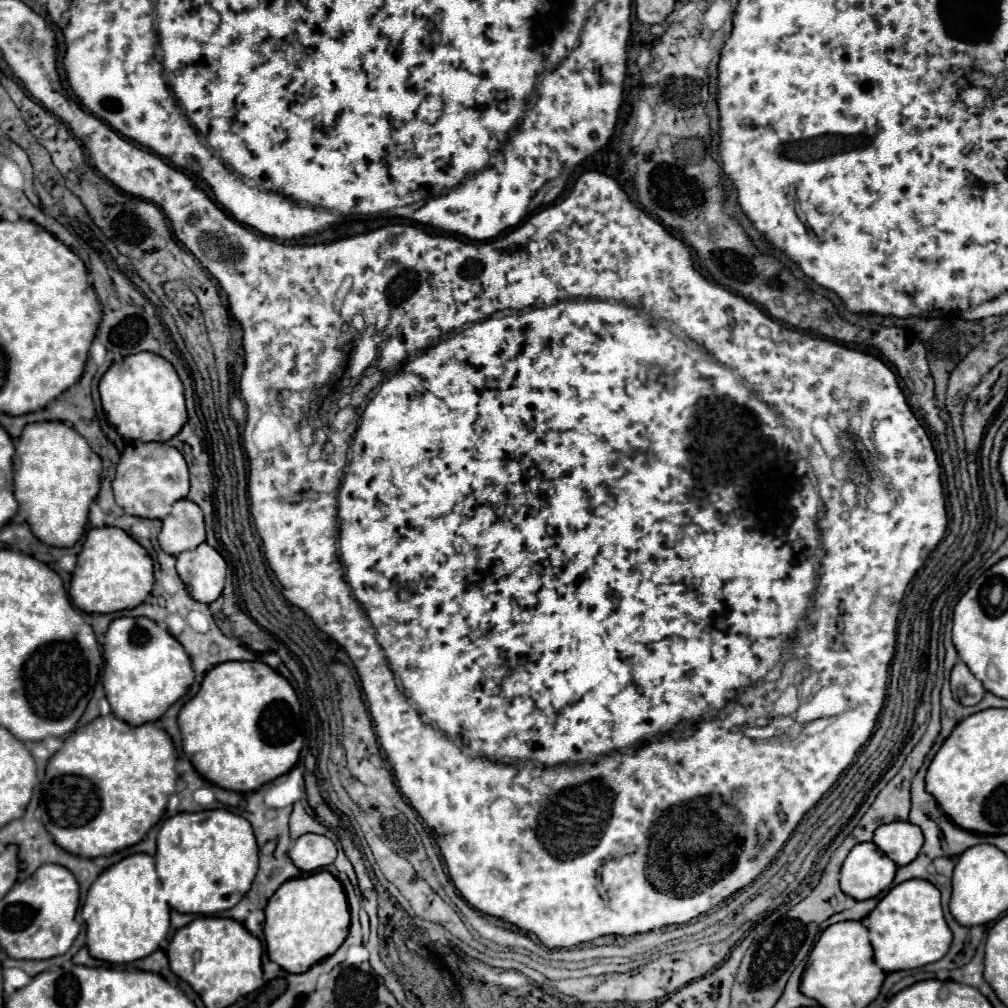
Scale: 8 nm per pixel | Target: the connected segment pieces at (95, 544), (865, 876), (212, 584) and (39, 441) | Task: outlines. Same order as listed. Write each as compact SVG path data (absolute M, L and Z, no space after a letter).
M92 527L86 533L70 581L70 597L86 613L114 613L140 605L152 591L152 559L146 549L118 527Z
M860 843L852 847L842 865L840 887L846 895L864 901L886 891L894 881L896 869L896 863L880 853L874 843Z
M208 543L198 545L194 551L180 553L176 557L176 569L194 599L212 603L220 597L228 569L222 555Z
M42 421L26 425L14 453L14 497L20 505L18 513L42 543L72 547L84 533L88 507L100 489L100 473L100 457L66 423Z

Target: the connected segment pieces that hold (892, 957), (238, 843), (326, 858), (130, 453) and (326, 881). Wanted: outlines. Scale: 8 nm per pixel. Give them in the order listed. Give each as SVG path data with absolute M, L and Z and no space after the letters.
M904 881L904 885L892 887L862 923L870 931L874 961L886 973L934 963L948 953L952 943L952 931L944 919L940 891L930 881Z
M228 809L176 813L160 827L154 861L172 909L214 915L234 907L250 889L258 871L258 845L250 823Z
M306 833L300 839L294 841L294 845L290 847L288 855L294 861L294 865L306 873L318 869L318 867L326 867L330 863L334 863L336 859L336 845L332 839L328 839L326 835L314 835L314 833Z
M132 441L122 451L112 491L116 503L126 513L148 519L164 519L170 513L170 507L188 495L188 485L188 465L176 447L156 441Z
M328 871L296 877L280 885L266 905L266 951L270 961L288 973L304 973L314 963L332 955L346 939L350 911L342 885Z

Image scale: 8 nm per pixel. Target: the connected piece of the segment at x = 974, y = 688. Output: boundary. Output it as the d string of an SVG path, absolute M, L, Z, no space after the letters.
M956 663L950 677L950 687L954 693L954 699L958 699L962 705L976 705L982 701L986 689L984 685L970 673L966 663Z

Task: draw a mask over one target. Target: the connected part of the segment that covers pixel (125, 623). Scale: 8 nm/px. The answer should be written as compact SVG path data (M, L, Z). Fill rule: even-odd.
M118 617L104 637L104 691L112 713L128 725L158 721L194 683L184 647L148 617Z

